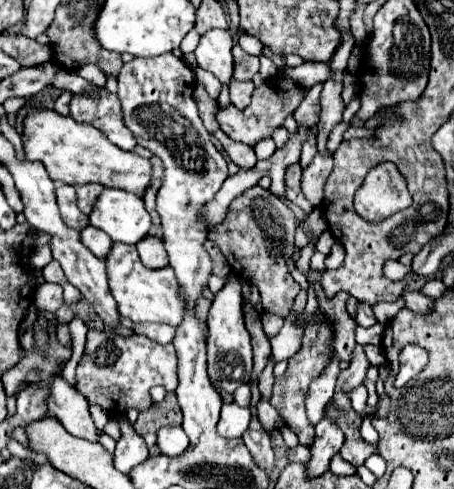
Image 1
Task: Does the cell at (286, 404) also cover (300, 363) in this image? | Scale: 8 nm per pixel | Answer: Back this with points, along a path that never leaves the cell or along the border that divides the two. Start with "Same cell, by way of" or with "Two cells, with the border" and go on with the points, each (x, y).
Same cell, by way of (294, 384)

